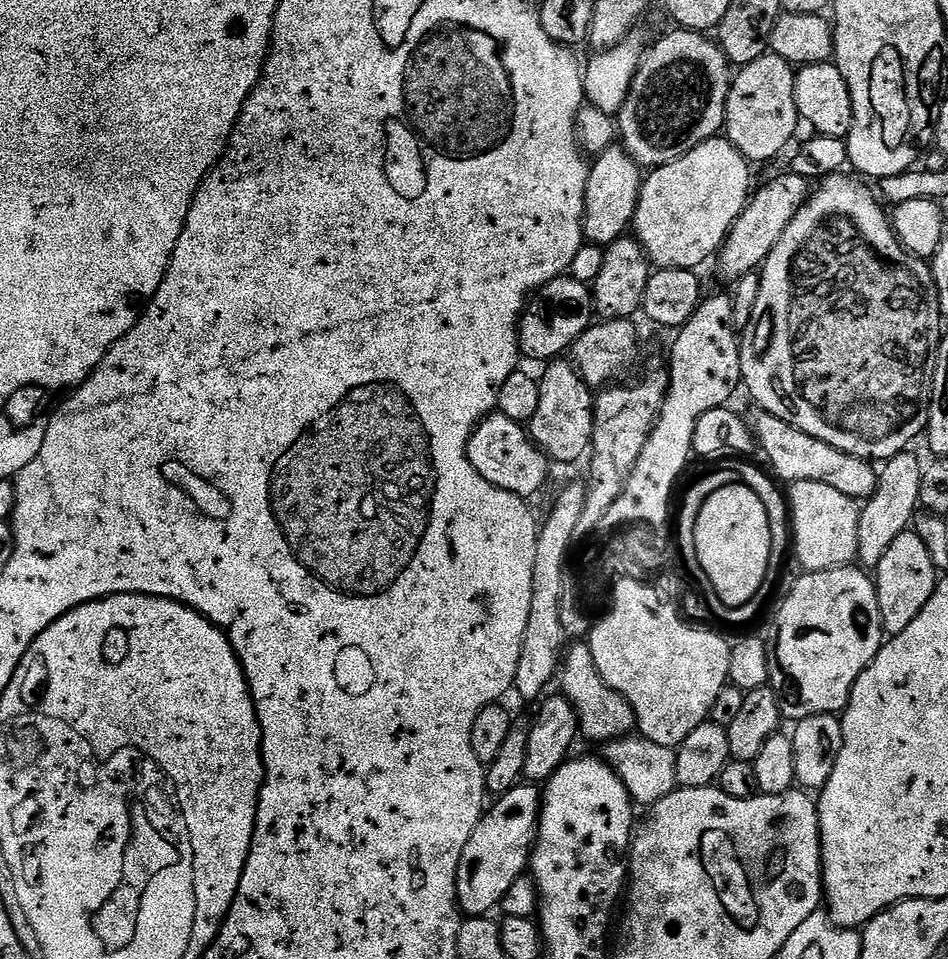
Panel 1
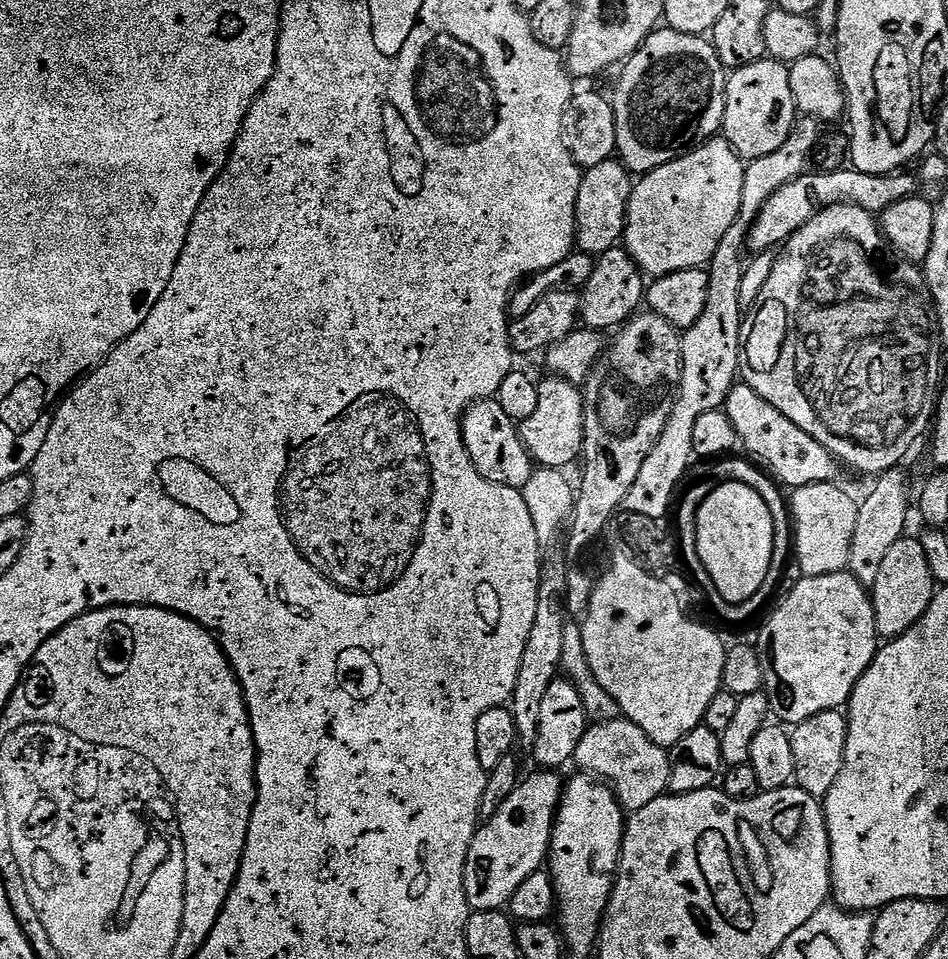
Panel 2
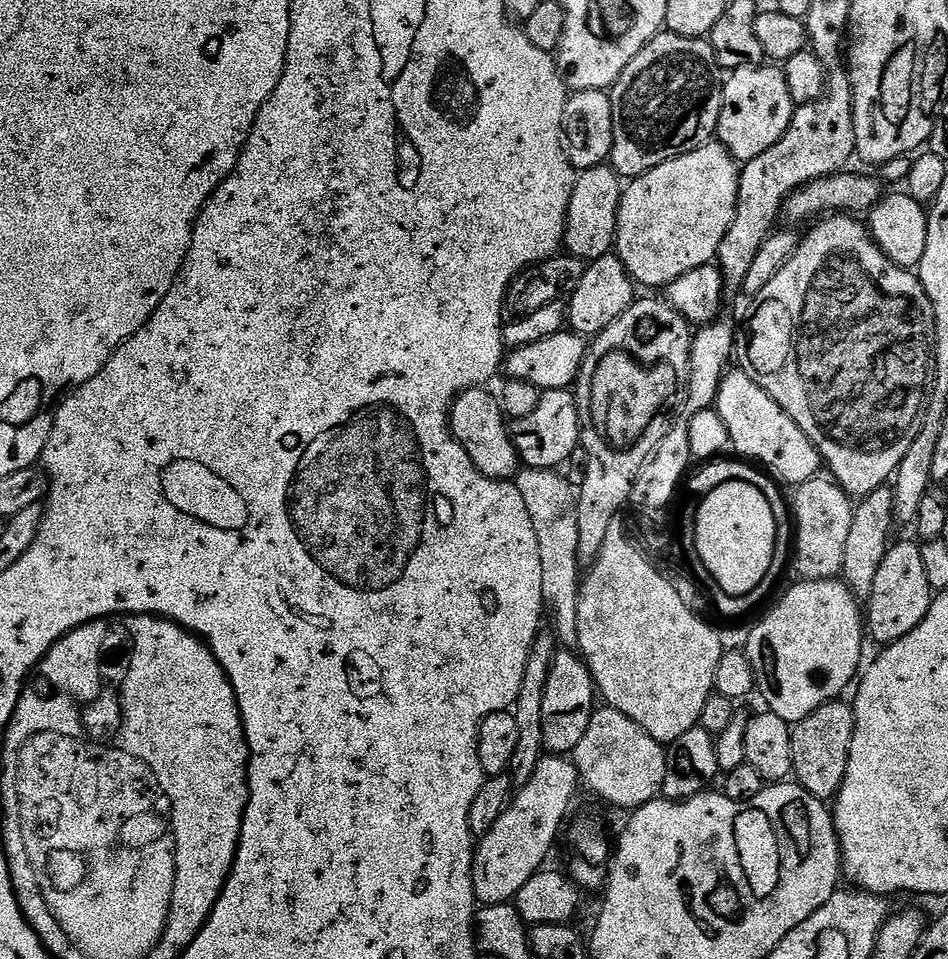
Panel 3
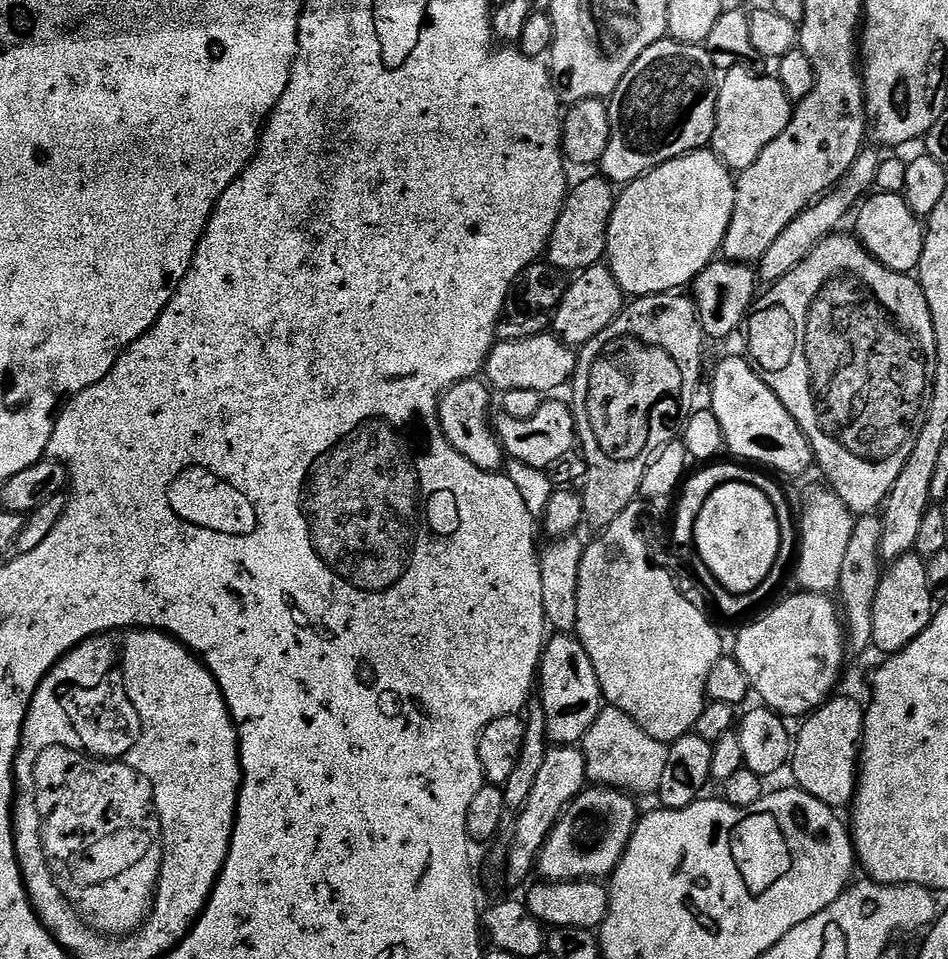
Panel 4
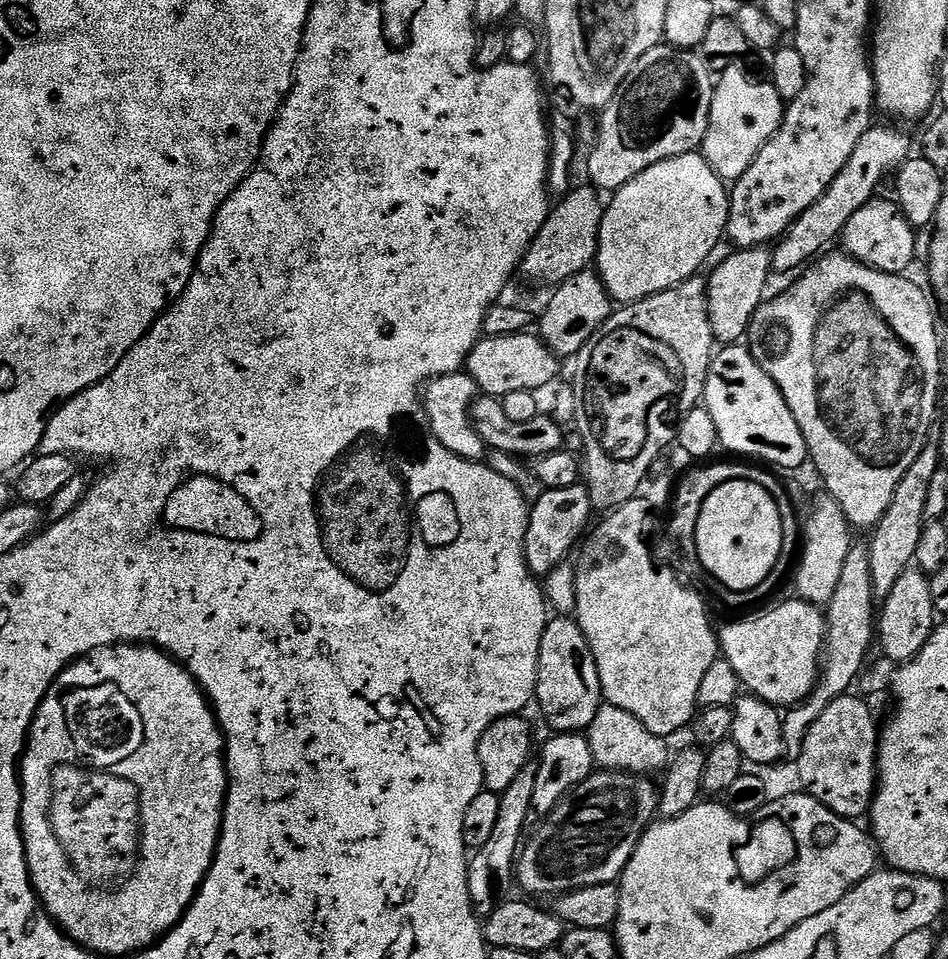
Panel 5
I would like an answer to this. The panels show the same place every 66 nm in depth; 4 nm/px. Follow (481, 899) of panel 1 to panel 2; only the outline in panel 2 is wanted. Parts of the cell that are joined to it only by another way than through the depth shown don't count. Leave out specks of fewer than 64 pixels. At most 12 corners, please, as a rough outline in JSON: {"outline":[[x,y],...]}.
{"outline":[[523,777],[466,854],[472,912],[507,909],[541,871],[565,781]]}

